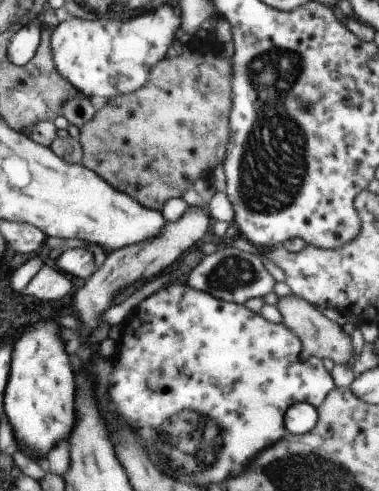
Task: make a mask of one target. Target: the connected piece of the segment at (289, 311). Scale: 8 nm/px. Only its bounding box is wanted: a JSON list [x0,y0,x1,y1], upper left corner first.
[275,294,355,364]

